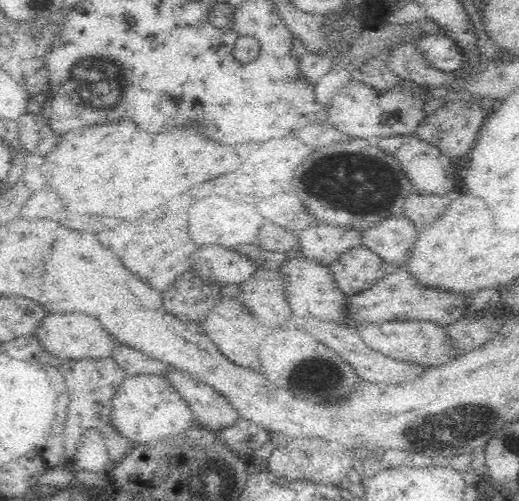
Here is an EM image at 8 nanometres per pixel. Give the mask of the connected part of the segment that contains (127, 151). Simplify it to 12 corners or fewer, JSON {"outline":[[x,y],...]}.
{"outline":[[197,125],[79,127],[43,175],[67,209],[139,217],[241,165]]}

